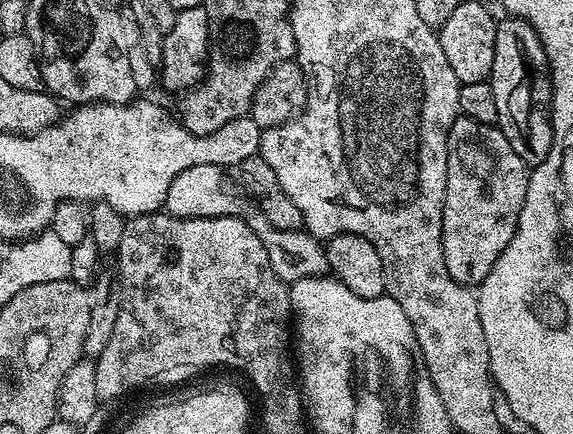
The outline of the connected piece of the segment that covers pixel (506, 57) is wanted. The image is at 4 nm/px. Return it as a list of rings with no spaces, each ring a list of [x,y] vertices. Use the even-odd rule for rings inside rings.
[[[515,17],[501,18],[496,25],[496,36],[494,37],[494,65],[490,82],[494,89],[494,106],[498,109],[498,117],[495,126],[510,141],[510,149],[522,157],[529,168],[541,166],[552,148],[552,109],[546,109],[546,123],[536,121],[536,131],[526,131],[526,69],[522,65],[522,53],[520,45],[510,31],[510,27],[525,27],[528,22]]]

